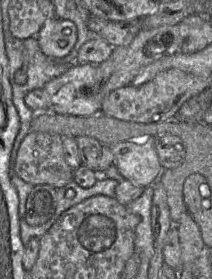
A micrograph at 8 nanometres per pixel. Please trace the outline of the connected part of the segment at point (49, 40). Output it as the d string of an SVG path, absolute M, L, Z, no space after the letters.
M55 17L46 21L37 39L46 56L63 59L70 54L77 42L77 27L70 20Z

